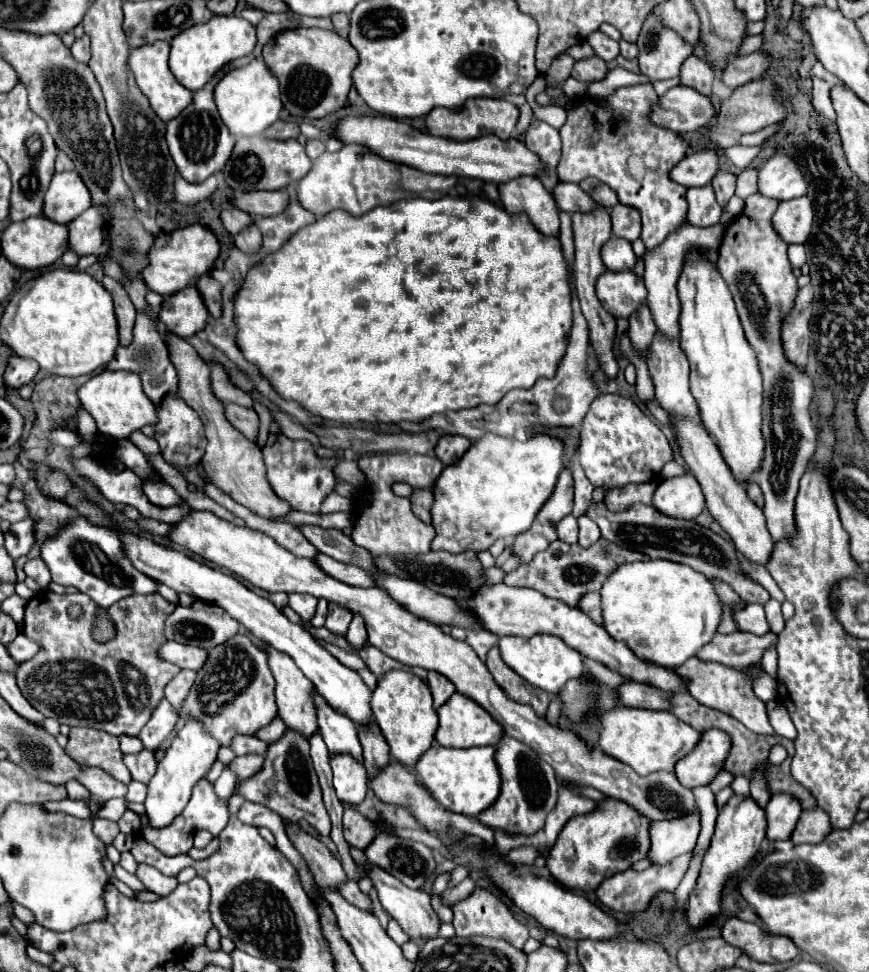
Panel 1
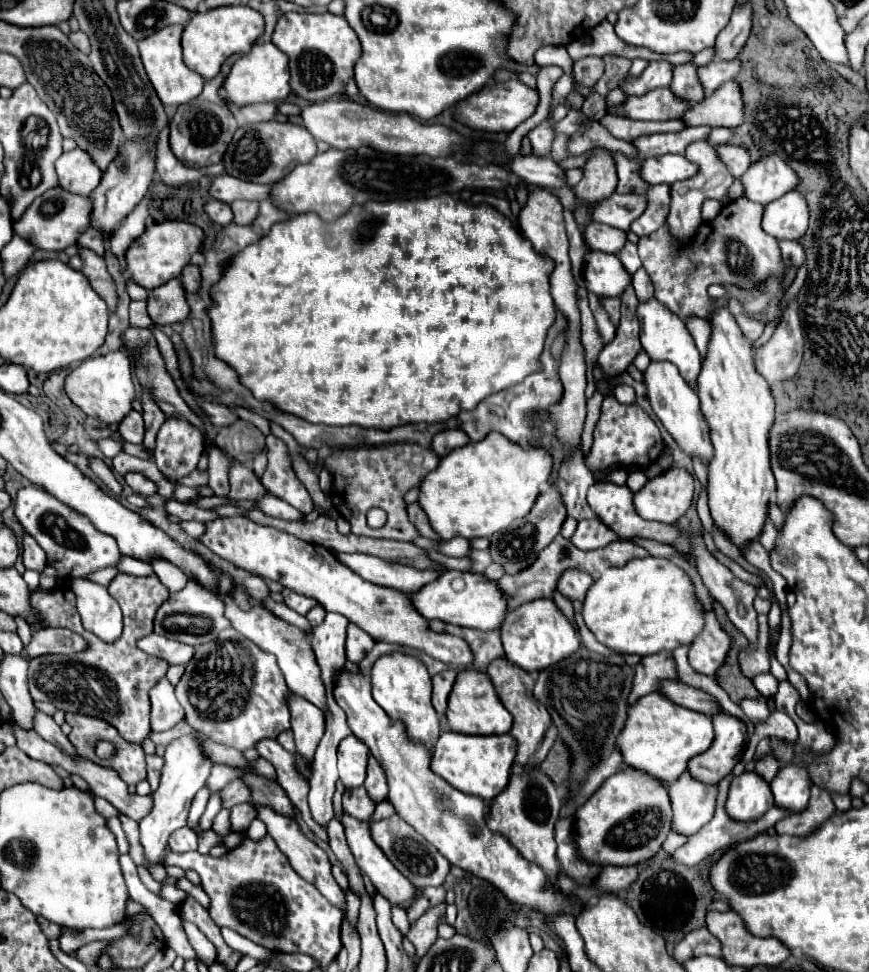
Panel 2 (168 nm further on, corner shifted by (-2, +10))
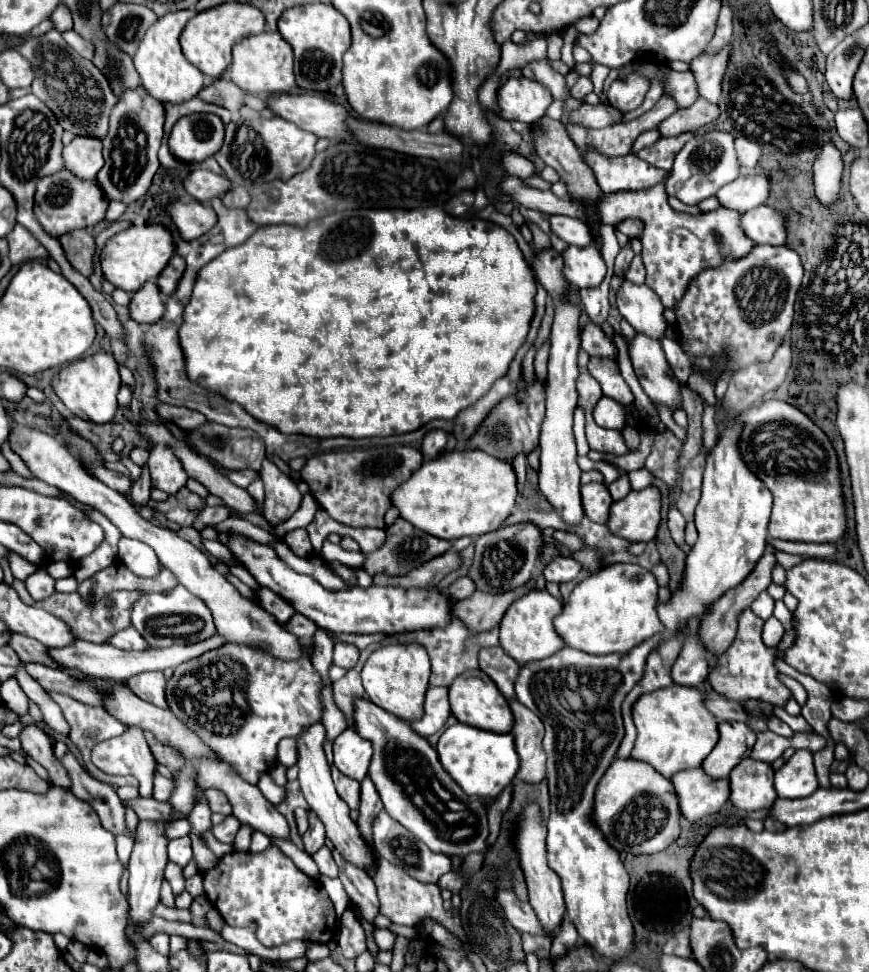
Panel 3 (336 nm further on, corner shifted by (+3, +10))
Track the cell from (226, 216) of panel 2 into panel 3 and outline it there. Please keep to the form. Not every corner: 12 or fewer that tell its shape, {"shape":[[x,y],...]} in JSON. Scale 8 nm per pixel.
{"shape":[[197,200],[171,202],[167,212],[185,240],[217,224],[215,210]]}

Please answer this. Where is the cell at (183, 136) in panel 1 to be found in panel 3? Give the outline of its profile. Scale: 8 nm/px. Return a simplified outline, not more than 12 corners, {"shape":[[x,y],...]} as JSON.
{"shape":[[215,114],[179,118],[169,152],[203,162],[223,142]]}

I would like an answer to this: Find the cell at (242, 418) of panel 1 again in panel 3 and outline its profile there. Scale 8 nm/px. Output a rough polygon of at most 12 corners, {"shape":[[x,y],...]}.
{"shape":[[159,404],[159,418],[185,430],[207,422],[201,412]]}

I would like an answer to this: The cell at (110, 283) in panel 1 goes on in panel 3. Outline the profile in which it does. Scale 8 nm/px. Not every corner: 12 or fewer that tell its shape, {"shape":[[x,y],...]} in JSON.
{"shape":[[87,230],[59,238],[71,266],[93,274],[95,240]]}

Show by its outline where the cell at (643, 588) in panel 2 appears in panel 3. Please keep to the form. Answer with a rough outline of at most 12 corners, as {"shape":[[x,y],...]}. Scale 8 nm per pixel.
{"shape":[[605,566],[555,630],[587,654],[629,654],[665,630],[653,572]]}

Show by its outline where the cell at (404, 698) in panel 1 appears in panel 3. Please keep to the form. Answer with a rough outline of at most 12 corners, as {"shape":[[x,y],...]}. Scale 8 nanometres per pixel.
{"shape":[[389,644],[363,666],[373,704],[415,722],[423,716],[429,656]]}

